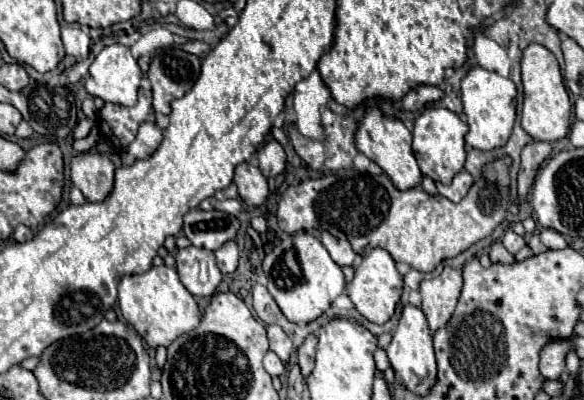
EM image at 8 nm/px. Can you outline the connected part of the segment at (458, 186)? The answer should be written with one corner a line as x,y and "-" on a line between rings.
459,171
459,173
453,177
453,183
451,183
451,185
443,185
443,183
435,183
435,185
437,185
437,191
439,191
443,197
447,197
447,199
453,201
453,203
459,203
459,201
467,195
469,187
473,185
473,177
471,177
467,171

